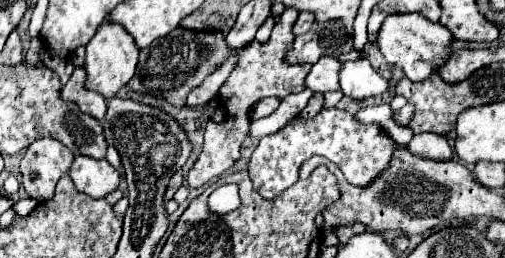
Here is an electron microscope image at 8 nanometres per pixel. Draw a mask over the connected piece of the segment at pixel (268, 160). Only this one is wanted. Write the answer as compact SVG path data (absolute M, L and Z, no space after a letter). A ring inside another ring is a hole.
M321 109L315 117L295 117L281 131L261 137L249 161L249 177L263 199L275 199L297 181L299 165L305 159L323 155L339 165L349 183L365 185L389 165L393 147L393 139L377 125L363 125L345 109Z

